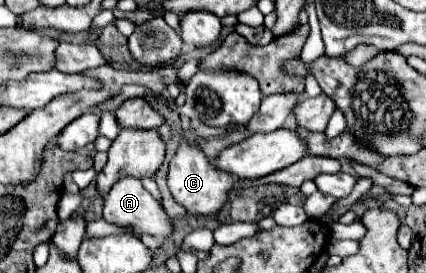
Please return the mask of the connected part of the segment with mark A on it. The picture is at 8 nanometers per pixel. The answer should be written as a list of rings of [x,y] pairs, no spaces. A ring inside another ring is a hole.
[[[125,175],[123,179],[119,179],[111,191],[105,195],[103,199],[103,219],[109,223],[117,223],[121,227],[131,225],[135,229],[137,235],[149,233],[155,237],[167,237],[171,233],[171,221],[165,213],[165,209],[153,199],[153,195],[141,185],[141,181],[137,177]]]

